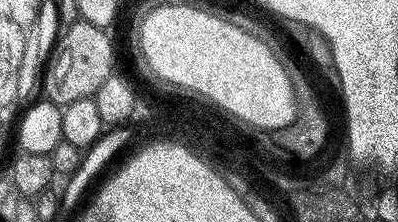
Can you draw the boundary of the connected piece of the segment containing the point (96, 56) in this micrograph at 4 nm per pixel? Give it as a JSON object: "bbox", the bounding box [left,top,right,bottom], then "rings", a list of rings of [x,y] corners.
{"bbox":[44,21,115,108],"rings":[[[77,21],[75,24],[64,27],[60,31],[61,39],[49,58],[49,67],[45,70],[44,101],[53,102],[54,105],[64,108],[67,104],[75,104],[75,100],[87,100],[99,92],[103,82],[115,74],[113,68],[113,42],[109,39],[110,31],[103,26],[96,26],[90,22]]]}

